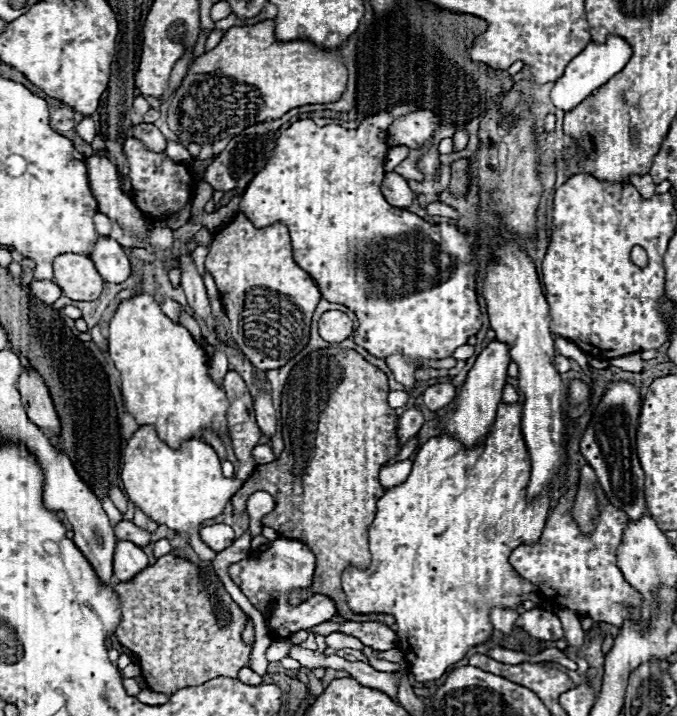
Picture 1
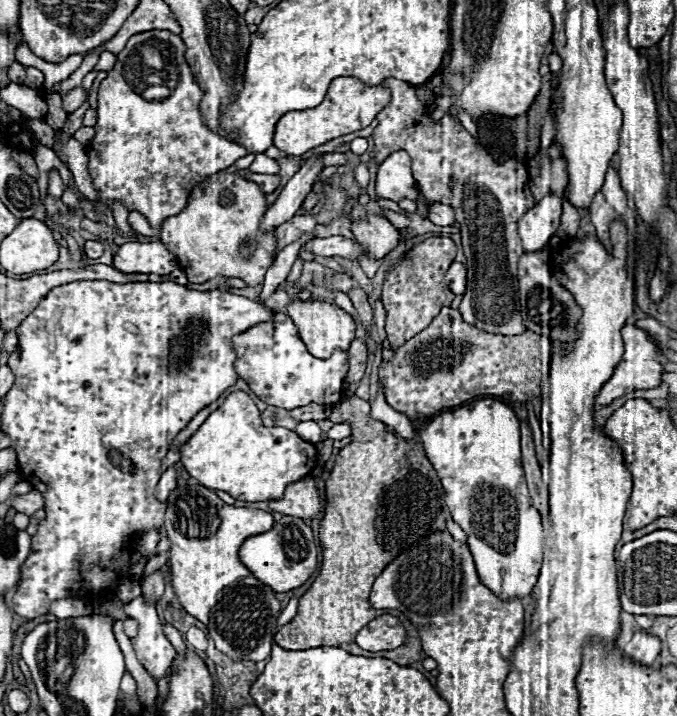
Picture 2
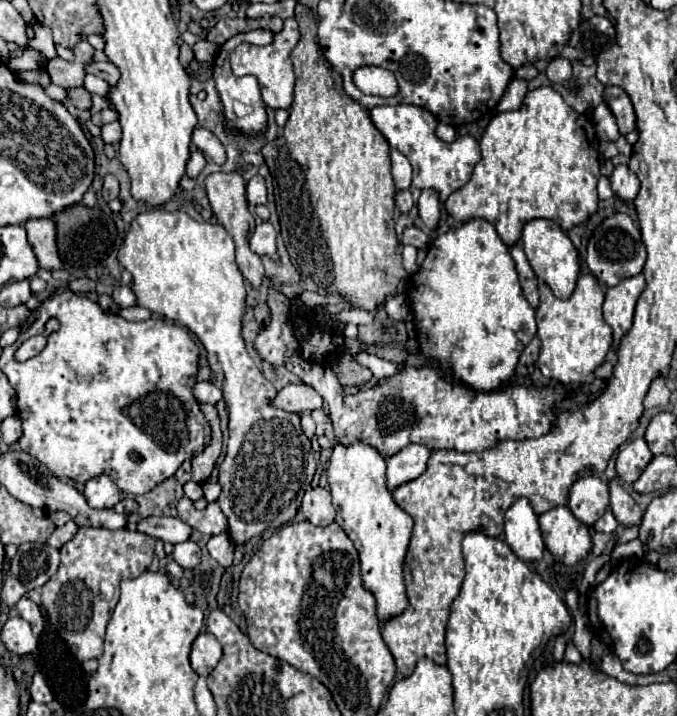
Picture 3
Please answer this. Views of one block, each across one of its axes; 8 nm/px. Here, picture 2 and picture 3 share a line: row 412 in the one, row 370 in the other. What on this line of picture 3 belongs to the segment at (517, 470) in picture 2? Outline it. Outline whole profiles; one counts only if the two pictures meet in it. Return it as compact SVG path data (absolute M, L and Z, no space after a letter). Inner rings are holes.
M480 218L438 234L430 242L426 260L408 280L406 298L418 326L420 352L430 358L428 362L440 364L444 372L482 392L497 390L514 376L514 368L524 346L532 340L532 336L536 336L534 308L528 304L528 300L524 300L508 246L500 240L496 228Z

